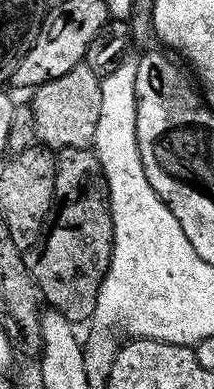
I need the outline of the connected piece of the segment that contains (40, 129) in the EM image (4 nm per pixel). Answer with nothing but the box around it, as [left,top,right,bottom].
[31,63,103,151]

